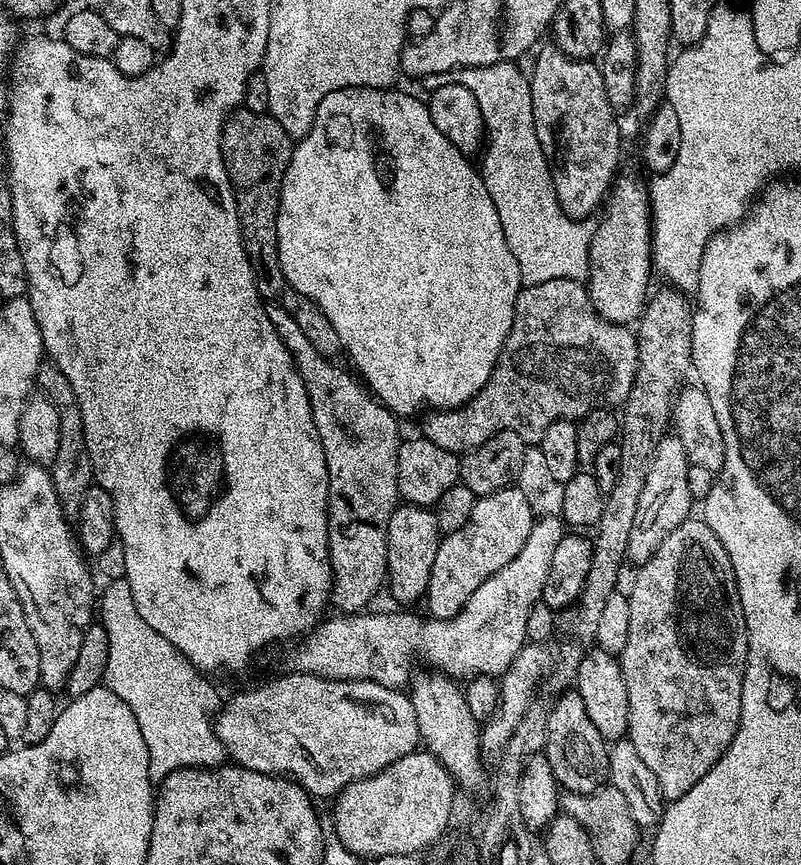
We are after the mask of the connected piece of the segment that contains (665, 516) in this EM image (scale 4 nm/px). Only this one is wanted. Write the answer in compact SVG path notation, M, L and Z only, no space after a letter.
M666 434L658 442L658 450L654 450L654 462L650 462L650 474L646 474L646 487L642 490L642 498L638 498L638 514L634 514L634 526L630 529L630 546L628 560L633 565L644 564L656 553L658 546L683 520L689 519L688 512L694 507L690 490L686 487L688 473L688 456L684 452L682 442L674 434Z

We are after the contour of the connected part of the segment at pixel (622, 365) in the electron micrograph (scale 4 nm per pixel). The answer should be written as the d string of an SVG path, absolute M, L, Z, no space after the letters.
M551 280L541 284L529 284L521 287L516 299L516 313L510 334L504 343L504 349L500 352L498 362L486 382L486 386L473 400L468 401L462 408L455 410L436 410L424 420L423 439L434 442L434 446L442 446L442 450L450 450L457 454L463 454L482 446L496 432L517 432L525 442L539 442L542 434L554 422L559 420L579 421L588 415L589 412L604 406L620 406L628 399L630 390L634 386L638 366L638 346L636 345L637 333L631 327L622 324L611 324L608 320L602 319L596 312L596 307L592 304L592 299L588 297L588 289L578 280Z

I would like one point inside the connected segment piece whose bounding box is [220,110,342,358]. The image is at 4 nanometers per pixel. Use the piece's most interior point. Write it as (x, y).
(256, 151)

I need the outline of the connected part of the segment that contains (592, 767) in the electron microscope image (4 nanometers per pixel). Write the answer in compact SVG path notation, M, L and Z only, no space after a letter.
M569 690L555 697L549 707L548 740L544 743L542 755L550 762L550 770L557 785L565 793L587 796L589 792L597 792L599 788L605 787L609 779L609 745L602 734L594 730L594 722L590 722L590 714L586 714L586 702L582 702L575 691Z

